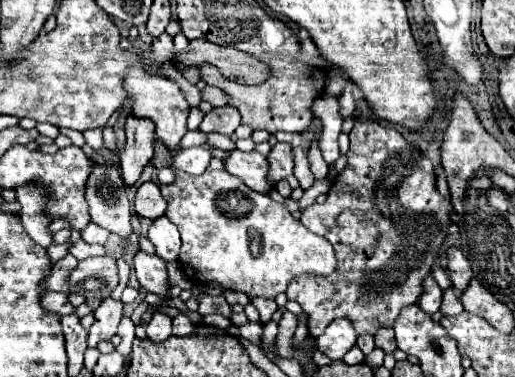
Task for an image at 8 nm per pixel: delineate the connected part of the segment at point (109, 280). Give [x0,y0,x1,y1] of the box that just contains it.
[67,258,117,298]

